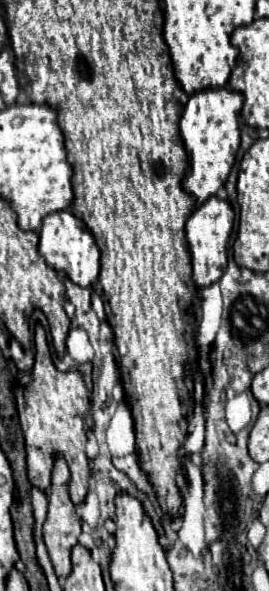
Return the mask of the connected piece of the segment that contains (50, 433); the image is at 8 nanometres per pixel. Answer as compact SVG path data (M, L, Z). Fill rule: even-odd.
M41 325L35 329L35 365L31 373L19 375L19 389L17 389L17 413L23 433L27 474L33 487L47 491L51 485L51 471L55 463L55 455L61 453L71 469L71 495L73 503L79 505L85 501L89 491L89 459L85 455L87 432L93 426L91 416L91 400L89 391L83 383L79 371L61 373L55 369L47 337Z

